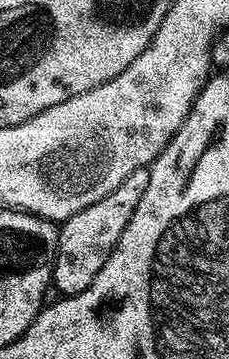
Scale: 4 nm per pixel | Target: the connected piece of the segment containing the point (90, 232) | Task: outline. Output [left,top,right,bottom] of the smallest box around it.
[52,167,149,296]

